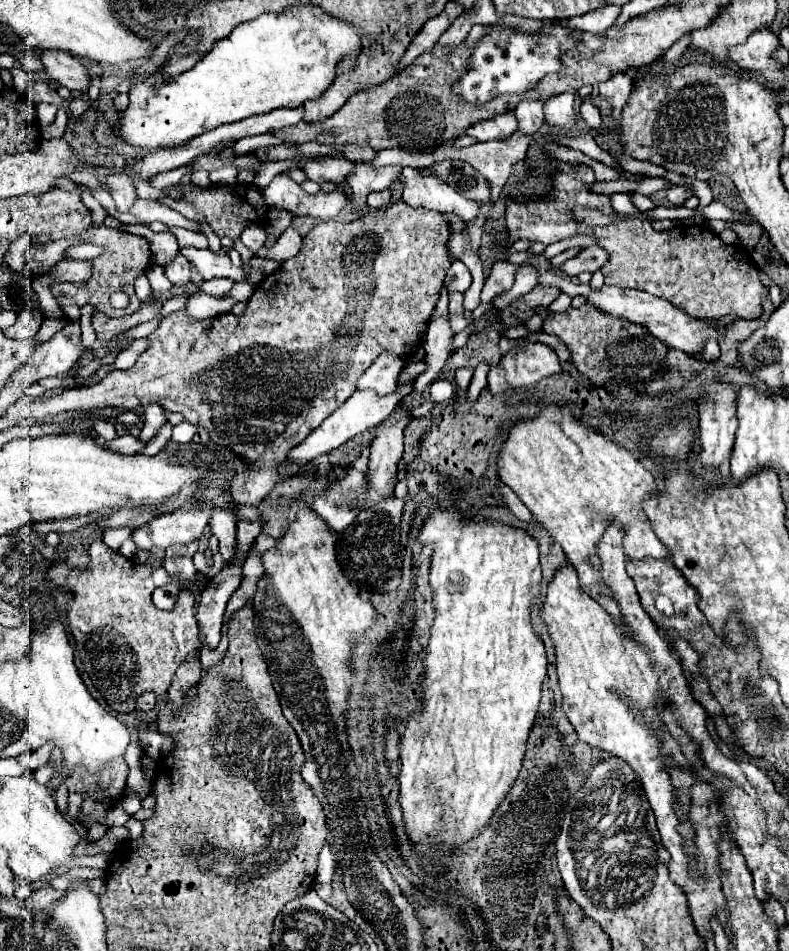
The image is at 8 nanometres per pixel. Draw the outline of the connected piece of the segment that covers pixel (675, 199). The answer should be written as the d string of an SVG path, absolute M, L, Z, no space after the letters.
M674 185L666 190L667 198L674 206L682 206L685 200L693 196L690 186Z

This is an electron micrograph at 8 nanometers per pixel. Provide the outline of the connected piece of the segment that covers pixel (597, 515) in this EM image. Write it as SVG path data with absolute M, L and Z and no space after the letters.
M549 404L545 406L539 416L535 418L523 418L513 424L513 428L507 434L507 440L497 456L497 468L499 478L519 496L519 500L531 510L535 520L553 536L555 542L559 542L565 550L565 556L569 564L575 566L579 574L581 586L611 610L613 618L619 618L619 606L609 598L609 588L603 586L601 580L601 564L597 558L597 542L603 536L609 522L623 524L627 536L625 536L625 554L637 562L645 556L653 558L669 558L669 550L663 546L663 542L655 536L651 522L643 514L641 500L647 498L647 494L655 494L655 478L651 472L647 472L641 462L623 446L613 442L609 436L605 436L601 430L585 424L579 418L573 418L573 412L569 406L557 406Z

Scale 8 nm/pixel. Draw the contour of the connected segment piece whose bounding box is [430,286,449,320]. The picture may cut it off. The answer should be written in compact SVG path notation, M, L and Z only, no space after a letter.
M443 286L440 292L440 299L438 303L436 304L430 319L433 320L445 314L448 314L448 304L449 304L448 291L447 291L447 288Z

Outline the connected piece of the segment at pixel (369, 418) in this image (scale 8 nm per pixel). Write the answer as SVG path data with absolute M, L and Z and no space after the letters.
M397 378L397 386L395 386L395 392L387 394L387 396L379 396L379 394L373 394L373 390L357 390L353 392L351 398L347 398L347 402L343 402L343 406L339 406L339 410L335 410L329 418L323 420L323 424L311 432L311 436L307 436L297 448L291 450L291 454L287 456L285 462L299 462L299 464L305 464L321 454L327 454L331 452L333 448L339 448L341 444L345 444L347 440L351 440L353 436L361 434L361 432L367 432L371 428L375 428L377 424L381 424L393 410L395 406L405 400L409 394L413 394L413 384L415 384L417 378Z

